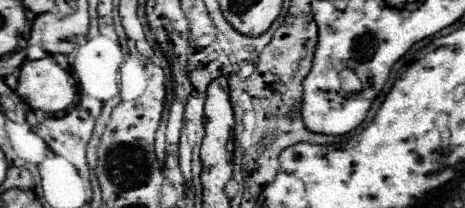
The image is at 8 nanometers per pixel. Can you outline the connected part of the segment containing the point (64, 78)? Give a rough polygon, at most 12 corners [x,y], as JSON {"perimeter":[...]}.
{"perimeter":[[51,58],[27,60],[17,94],[33,110],[57,114],[77,96]]}

